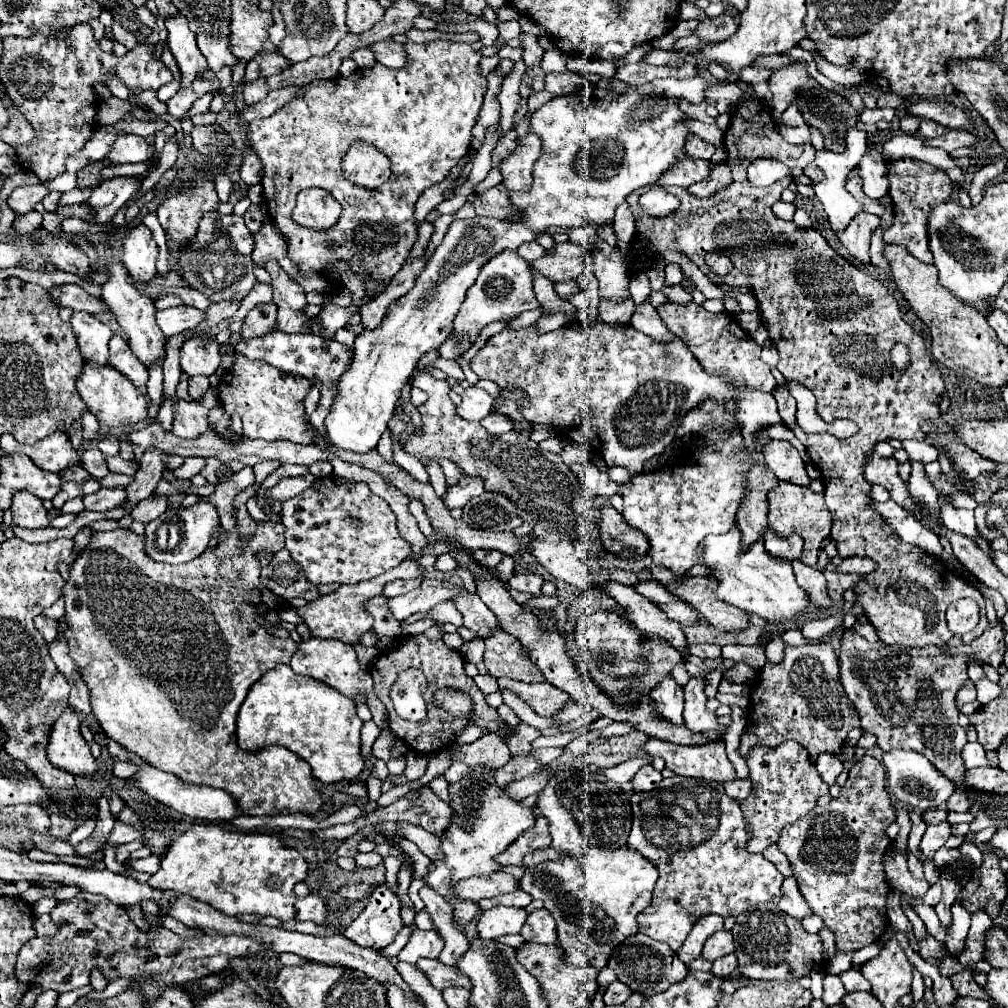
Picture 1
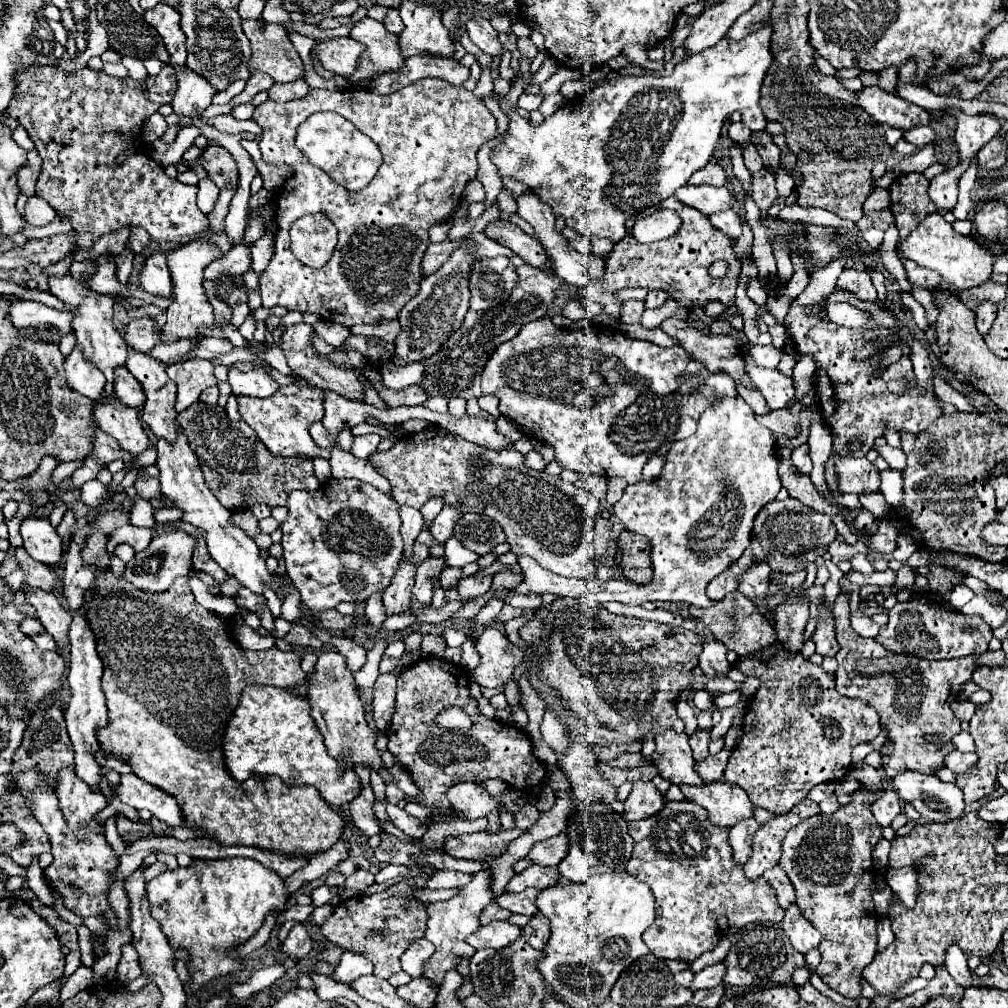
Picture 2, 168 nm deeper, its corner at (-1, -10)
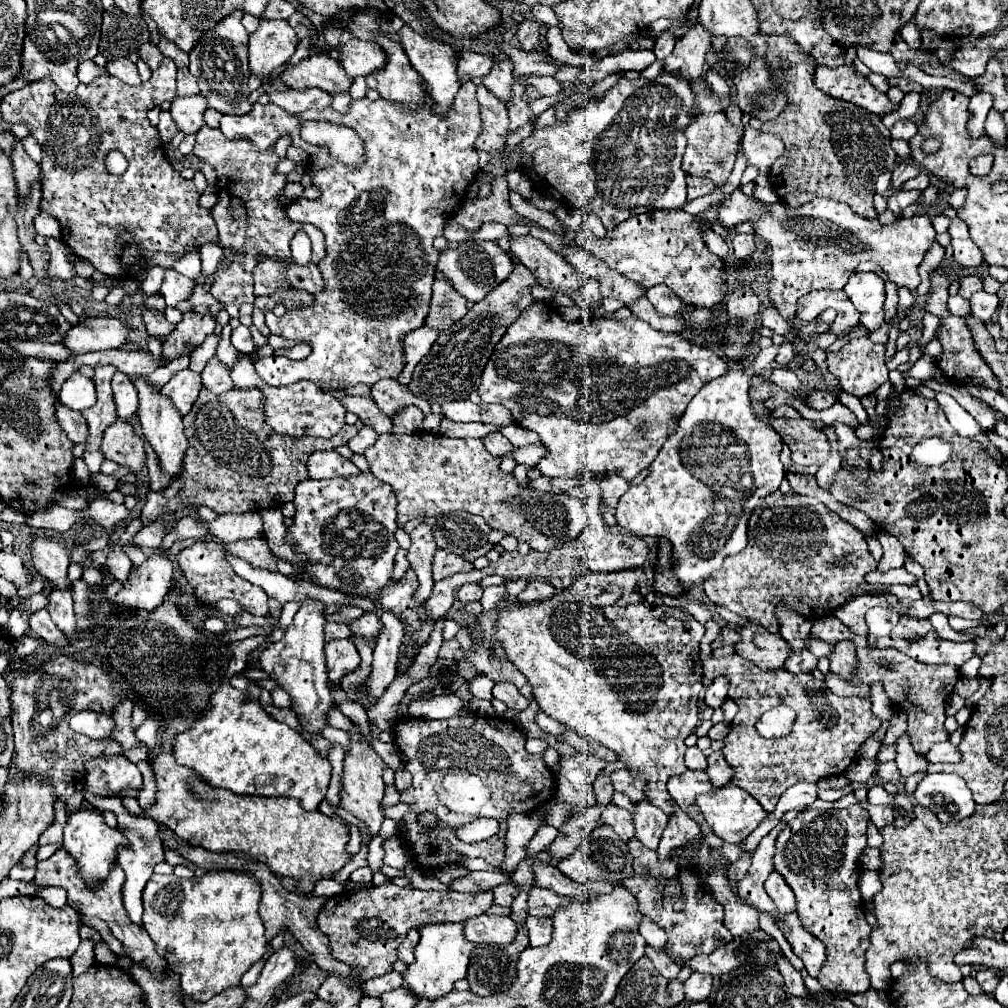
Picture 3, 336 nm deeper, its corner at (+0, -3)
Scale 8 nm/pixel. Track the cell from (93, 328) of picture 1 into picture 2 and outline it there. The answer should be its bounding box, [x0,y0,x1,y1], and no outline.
[64,348,106,400]

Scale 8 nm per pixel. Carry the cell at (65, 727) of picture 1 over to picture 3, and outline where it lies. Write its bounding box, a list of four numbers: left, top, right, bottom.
[63,803,127,885]

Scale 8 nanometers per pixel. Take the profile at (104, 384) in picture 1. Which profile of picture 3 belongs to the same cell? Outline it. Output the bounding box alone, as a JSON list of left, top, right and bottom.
[101,419,145,473]

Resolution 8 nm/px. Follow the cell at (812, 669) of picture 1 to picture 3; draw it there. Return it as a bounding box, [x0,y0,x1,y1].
[703,655,881,811]

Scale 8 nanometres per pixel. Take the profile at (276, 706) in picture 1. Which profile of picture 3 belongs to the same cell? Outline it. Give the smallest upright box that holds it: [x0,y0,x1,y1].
[177,673,331,811]

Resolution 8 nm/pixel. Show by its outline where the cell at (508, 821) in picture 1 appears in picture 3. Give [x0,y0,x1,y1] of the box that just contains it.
[403,923,473,999]

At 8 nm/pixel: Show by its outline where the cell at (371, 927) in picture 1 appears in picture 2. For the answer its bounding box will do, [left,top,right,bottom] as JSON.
[332,954,372,986]

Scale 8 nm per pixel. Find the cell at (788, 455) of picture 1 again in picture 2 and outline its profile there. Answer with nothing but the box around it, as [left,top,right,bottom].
[778,460,842,516]

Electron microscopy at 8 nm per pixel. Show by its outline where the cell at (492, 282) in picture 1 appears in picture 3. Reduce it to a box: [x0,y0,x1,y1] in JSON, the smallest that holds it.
[437,241,513,303]

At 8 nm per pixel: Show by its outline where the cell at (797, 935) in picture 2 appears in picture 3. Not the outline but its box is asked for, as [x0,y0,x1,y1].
[779,913,825,977]

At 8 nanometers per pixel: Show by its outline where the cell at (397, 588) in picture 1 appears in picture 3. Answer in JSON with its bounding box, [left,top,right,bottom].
[433,549,473,581]

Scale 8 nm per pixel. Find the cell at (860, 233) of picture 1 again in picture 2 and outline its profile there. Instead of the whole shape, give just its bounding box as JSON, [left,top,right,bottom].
[838,270,876,302]

